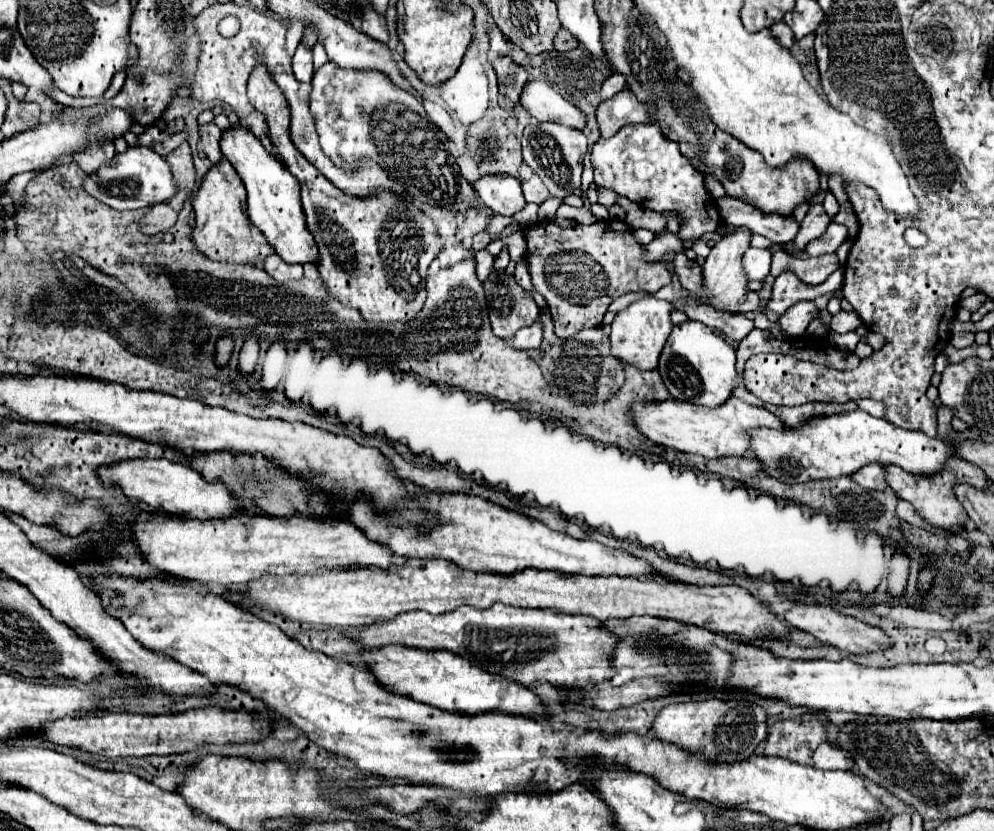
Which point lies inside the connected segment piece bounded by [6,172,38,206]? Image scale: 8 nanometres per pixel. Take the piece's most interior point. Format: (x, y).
(16, 186)

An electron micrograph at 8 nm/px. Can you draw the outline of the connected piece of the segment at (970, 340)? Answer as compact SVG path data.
M958 332L958 334L952 334L950 344L952 344L954 348L972 346L972 344L974 344L974 332Z

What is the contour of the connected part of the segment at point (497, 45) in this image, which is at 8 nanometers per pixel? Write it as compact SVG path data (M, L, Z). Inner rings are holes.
M492 26L488 30L488 40L490 40L490 52L492 54L508 54L508 42L496 26Z

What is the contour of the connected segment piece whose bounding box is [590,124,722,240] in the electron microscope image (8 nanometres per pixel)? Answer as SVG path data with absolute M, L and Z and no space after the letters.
M628 124L612 138L598 140L592 146L590 162L594 166L594 184L598 188L610 188L650 210L678 210L686 218L680 228L684 240L686 236L696 240L706 232L714 232L722 222L714 200L704 186L704 174L694 170L690 160L680 154L678 144L666 140L656 124Z

